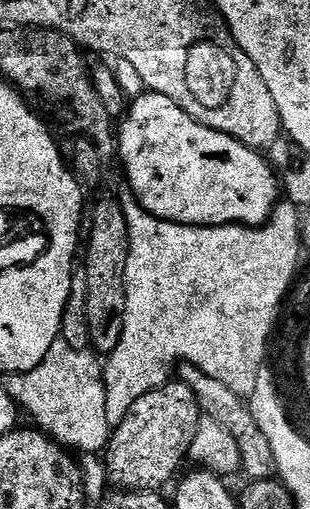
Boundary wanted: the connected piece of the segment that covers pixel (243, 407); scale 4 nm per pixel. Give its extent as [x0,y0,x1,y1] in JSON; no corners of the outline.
[178,363,276,480]

